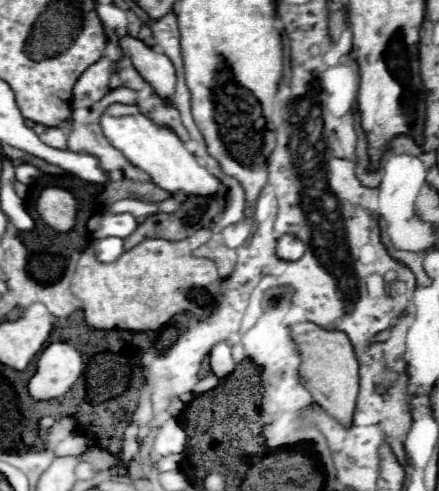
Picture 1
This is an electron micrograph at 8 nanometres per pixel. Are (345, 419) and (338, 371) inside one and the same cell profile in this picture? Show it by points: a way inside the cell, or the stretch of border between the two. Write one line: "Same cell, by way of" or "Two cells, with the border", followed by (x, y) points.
Same cell, by way of (341, 395)

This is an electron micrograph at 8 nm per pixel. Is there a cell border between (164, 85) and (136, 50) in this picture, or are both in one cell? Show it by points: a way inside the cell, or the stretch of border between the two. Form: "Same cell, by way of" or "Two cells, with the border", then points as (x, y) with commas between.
Same cell, by way of (148, 68)

